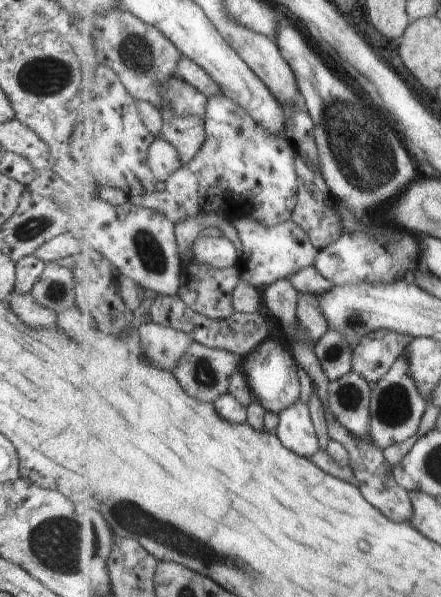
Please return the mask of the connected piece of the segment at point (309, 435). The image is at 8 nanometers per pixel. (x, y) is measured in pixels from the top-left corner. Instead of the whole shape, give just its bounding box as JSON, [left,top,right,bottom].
[276,400,322,458]

